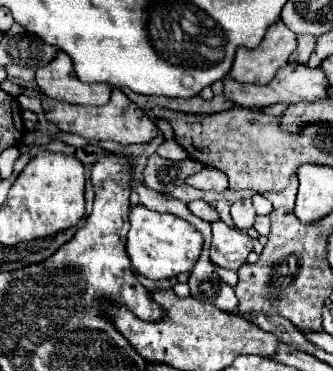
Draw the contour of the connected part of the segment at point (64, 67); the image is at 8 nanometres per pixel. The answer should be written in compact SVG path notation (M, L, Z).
M58 52L52 62L36 70L36 84L48 98L82 106L102 106L110 100L112 92L108 84L80 82L72 70L70 56L64 52Z

